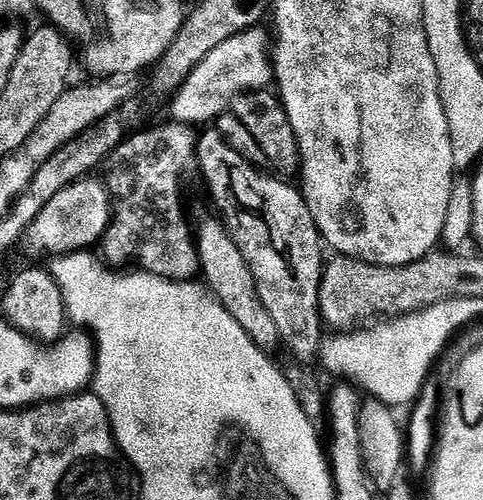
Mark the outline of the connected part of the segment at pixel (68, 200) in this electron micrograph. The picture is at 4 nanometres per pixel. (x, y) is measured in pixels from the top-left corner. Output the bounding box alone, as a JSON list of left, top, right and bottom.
[28,176,112,256]

